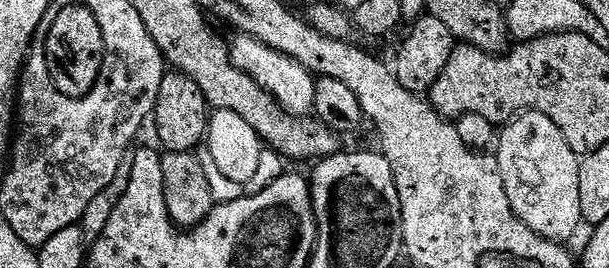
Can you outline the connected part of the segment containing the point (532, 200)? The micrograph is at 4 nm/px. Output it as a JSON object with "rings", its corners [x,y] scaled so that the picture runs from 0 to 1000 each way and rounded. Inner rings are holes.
{"rings":[[[851,422],[821,485],[813,582],[819,653],[826,653],[826,698],[833,698],[833,743],[839,743],[849,813],[893,899],[934,907],[947,840],[956,836],[951,787],[954,604],[949,571],[938,563],[938,534],[924,519],[924,489],[890,422]]]}

